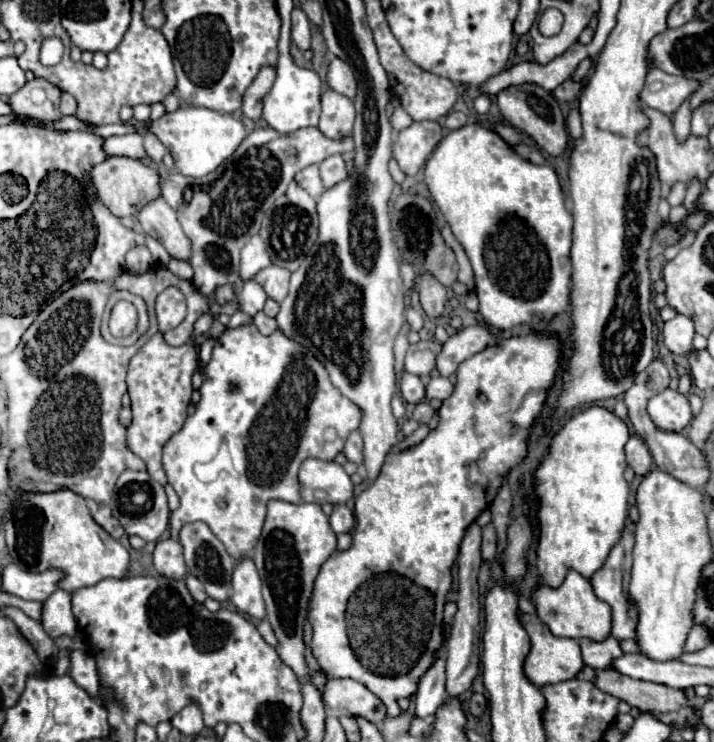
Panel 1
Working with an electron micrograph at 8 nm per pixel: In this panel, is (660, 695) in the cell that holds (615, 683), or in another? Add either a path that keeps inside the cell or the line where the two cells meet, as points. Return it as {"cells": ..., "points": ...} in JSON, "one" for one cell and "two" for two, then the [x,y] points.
{"cells":"one","points":[[635,688]]}

